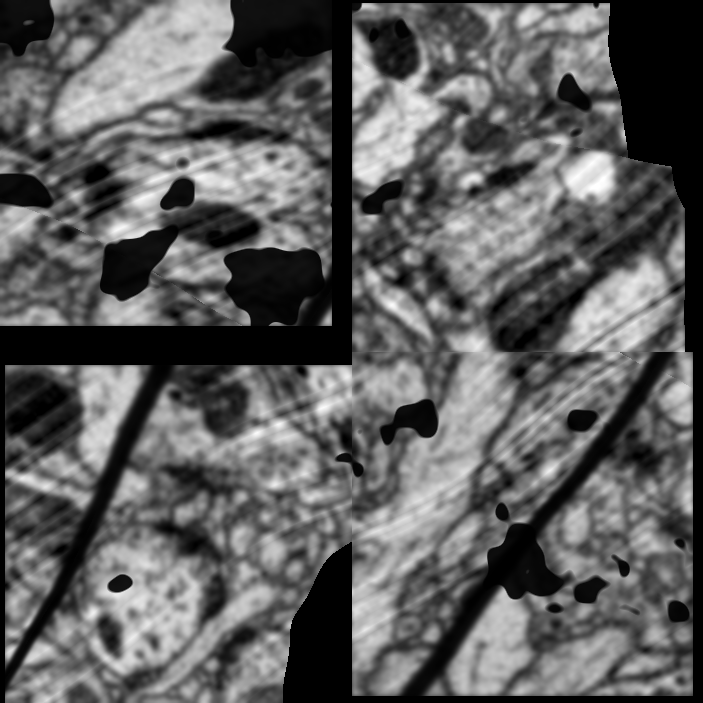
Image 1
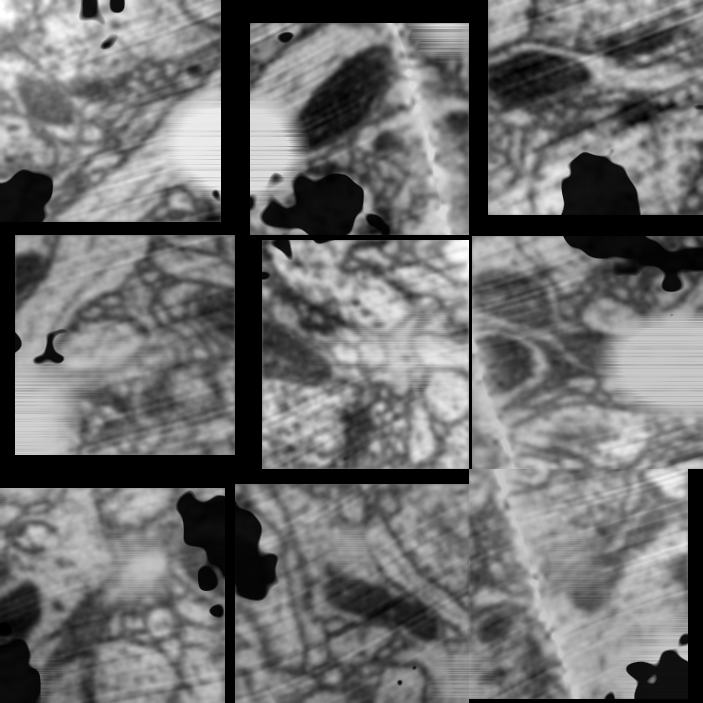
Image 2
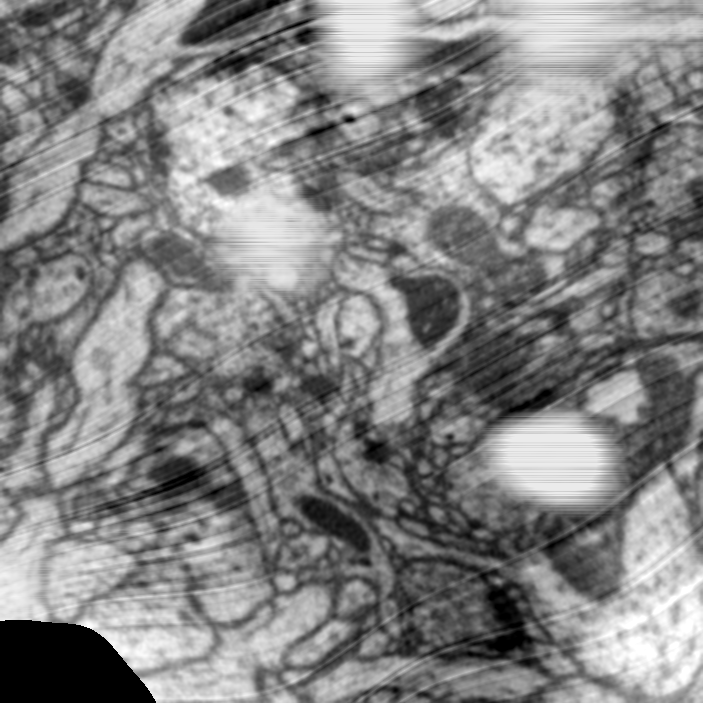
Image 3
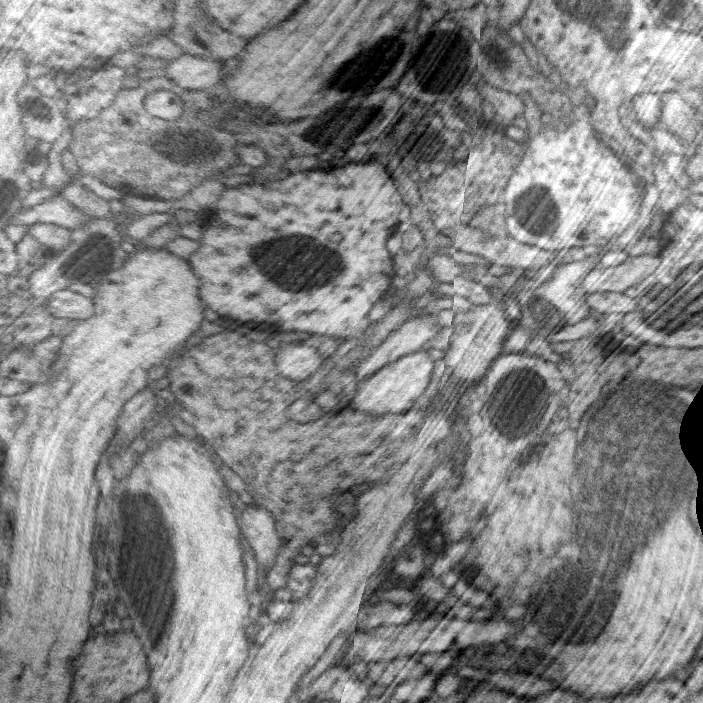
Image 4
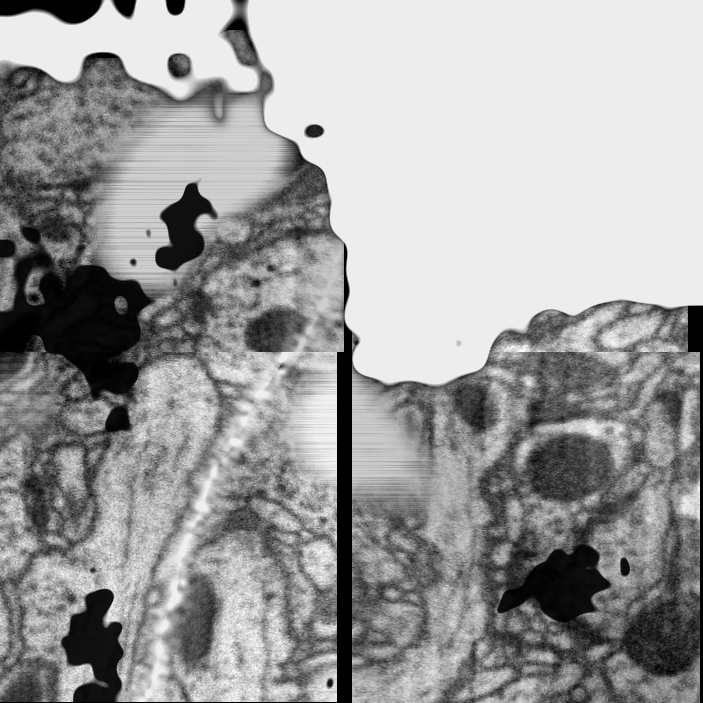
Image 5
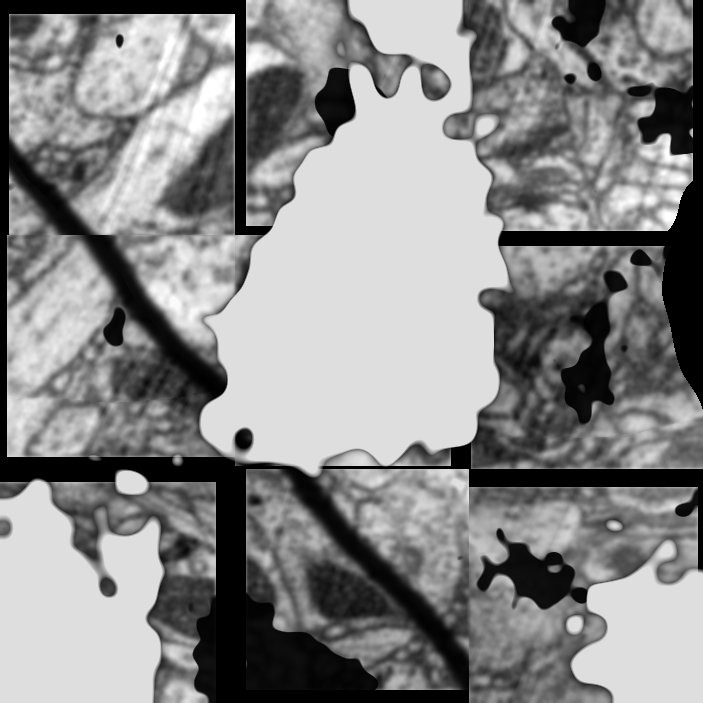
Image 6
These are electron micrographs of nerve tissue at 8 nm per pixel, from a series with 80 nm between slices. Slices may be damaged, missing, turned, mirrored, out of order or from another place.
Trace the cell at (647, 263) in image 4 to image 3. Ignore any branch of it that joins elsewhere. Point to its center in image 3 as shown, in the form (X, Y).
(561, 229)

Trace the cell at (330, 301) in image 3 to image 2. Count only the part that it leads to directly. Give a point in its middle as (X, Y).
(422, 444)

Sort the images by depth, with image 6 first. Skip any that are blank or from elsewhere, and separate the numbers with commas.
6, 2, 3, 1, 5, 4

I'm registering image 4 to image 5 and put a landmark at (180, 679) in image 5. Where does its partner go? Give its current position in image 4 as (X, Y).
(143, 637)

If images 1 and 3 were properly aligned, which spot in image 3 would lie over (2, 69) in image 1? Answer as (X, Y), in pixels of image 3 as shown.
(53, 37)

